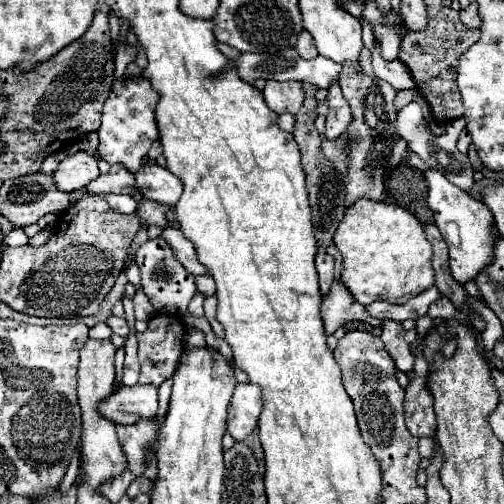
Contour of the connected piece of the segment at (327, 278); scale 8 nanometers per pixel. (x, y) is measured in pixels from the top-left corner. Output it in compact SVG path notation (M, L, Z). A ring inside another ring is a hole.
M319 251L317 257L315 257L315 267L317 267L317 273L319 273L319 289L321 289L321 295L325 295L333 283L333 277L335 277L335 261L329 253L325 251Z

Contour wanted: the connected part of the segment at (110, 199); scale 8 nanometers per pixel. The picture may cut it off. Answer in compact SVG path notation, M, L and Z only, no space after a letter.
M101 195L101 197L119 213L131 215L131 213L137 211L137 203L135 203L135 199L131 195Z

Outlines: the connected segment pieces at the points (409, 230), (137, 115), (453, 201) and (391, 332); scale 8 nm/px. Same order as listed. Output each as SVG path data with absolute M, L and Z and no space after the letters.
M357 199L345 211L333 243L343 257L343 283L361 305L379 299L405 303L433 285L431 245L425 239L423 225L415 215L391 201Z
M141 75L119 77L101 111L101 127L97 131L99 159L105 159L111 165L119 163L129 173L137 173L137 169L143 165L143 161L149 153L151 143L159 139L159 129L157 129L157 121L155 121L157 101L159 101L159 93L151 87L149 79L145 79Z
M425 171L425 179L429 185L429 209L433 209L435 225L439 227L447 247L449 247L449 265L451 275L459 285L467 281L475 281L475 277L493 263L493 247L497 239L495 217L485 203L473 199L463 189L449 183L439 171Z
M385 321L381 331L383 331L381 341L383 341L387 353L393 357L395 367L403 373L411 373L413 371L413 353L411 353L411 347L407 345L407 341L403 339L405 329L397 321L395 323Z

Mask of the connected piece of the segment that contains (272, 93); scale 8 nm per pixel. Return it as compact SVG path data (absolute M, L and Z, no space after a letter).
M267 81L263 97L271 111L295 115L303 103L303 85L301 81Z

